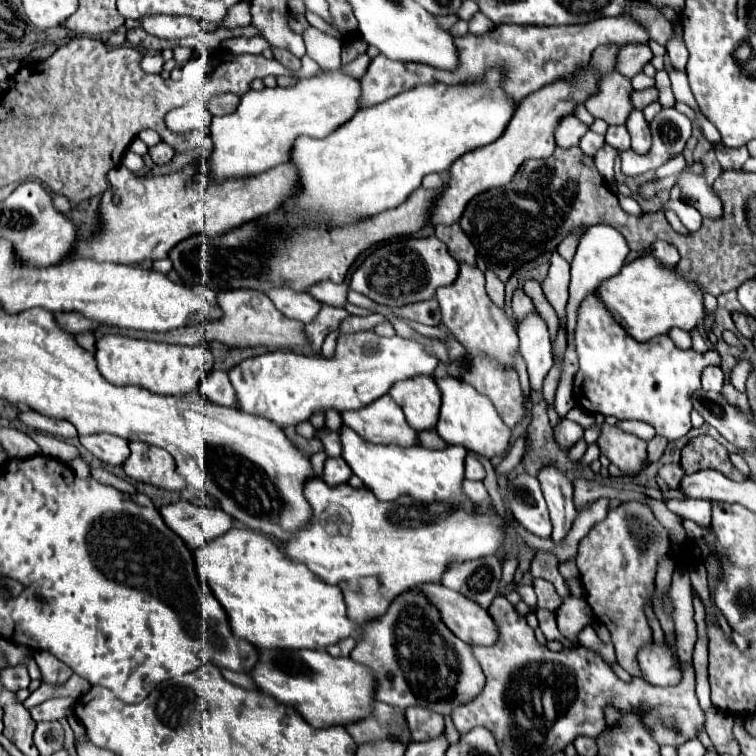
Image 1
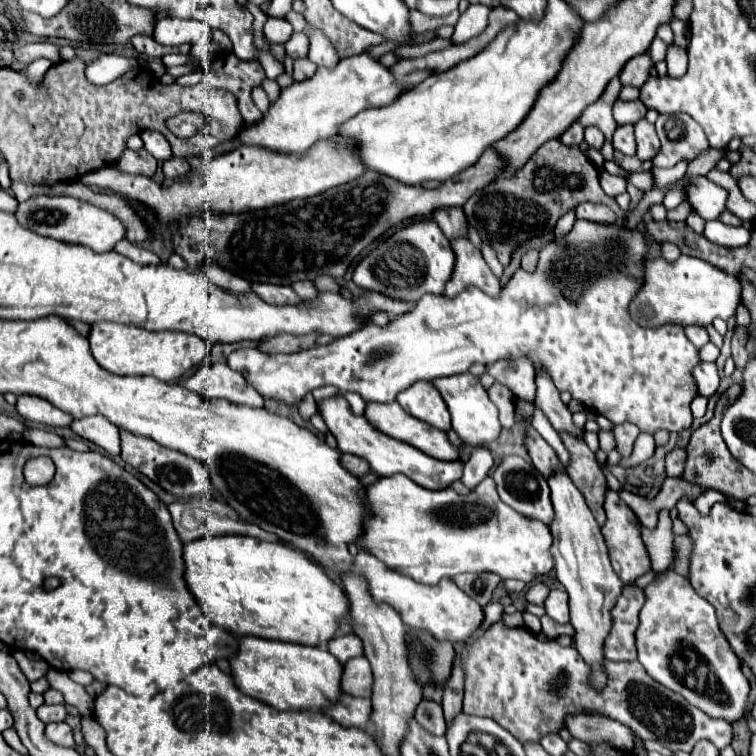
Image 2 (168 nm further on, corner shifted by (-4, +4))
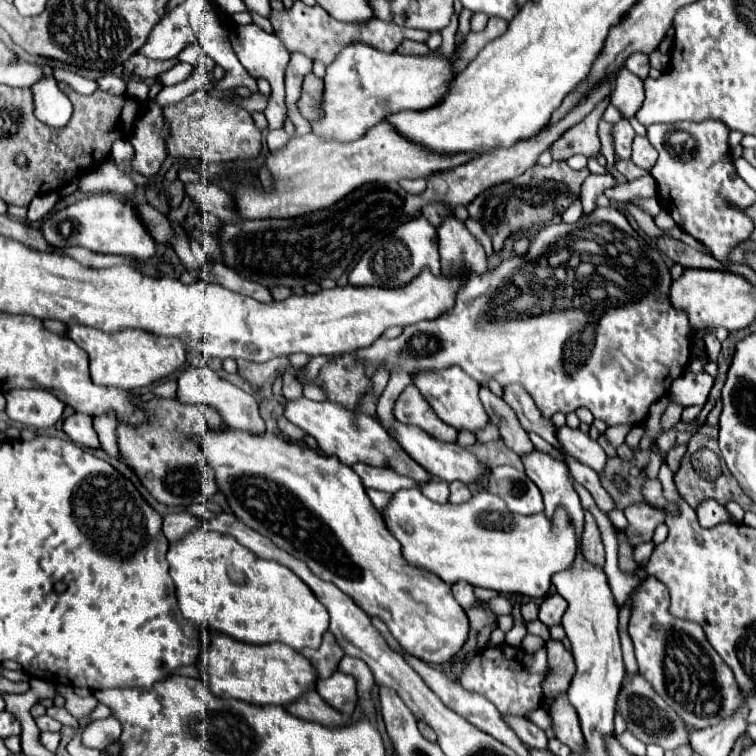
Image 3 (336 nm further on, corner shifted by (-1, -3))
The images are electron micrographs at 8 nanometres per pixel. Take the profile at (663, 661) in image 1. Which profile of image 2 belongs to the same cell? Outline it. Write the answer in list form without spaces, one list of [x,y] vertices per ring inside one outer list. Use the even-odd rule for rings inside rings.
[[[674,570],[662,574],[644,590],[646,602],[640,610],[640,626],[636,630],[638,662],[662,686],[682,694],[690,704],[698,706],[706,714],[714,718],[726,718],[730,722],[732,694],[734,698],[738,696],[734,702],[744,706],[748,700],[746,690],[750,692],[750,684],[740,670],[740,660],[730,662],[730,656],[736,654],[718,626],[714,606],[694,594],[690,582]],[[738,690],[744,690],[744,694]]]

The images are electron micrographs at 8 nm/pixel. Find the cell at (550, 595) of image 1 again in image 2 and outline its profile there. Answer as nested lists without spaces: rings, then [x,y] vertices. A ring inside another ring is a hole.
[[[538,582],[538,584],[530,586],[530,590],[526,592],[526,598],[528,598],[528,602],[530,602],[530,604],[544,604],[544,600],[546,600],[548,592],[550,592],[550,588],[548,588],[546,584]]]

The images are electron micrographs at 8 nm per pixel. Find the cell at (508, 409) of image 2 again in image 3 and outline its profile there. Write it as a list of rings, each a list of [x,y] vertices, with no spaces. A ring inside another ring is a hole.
[[[487,425],[485,429],[479,429],[479,433],[475,433],[475,437],[479,443],[489,443],[489,441],[499,439],[499,433],[497,433],[495,425]]]

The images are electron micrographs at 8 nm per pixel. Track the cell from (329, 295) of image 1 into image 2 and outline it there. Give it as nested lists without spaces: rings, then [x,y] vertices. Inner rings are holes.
[[[300,280],[300,282],[296,282],[296,284],[294,284],[294,290],[296,290],[296,294],[300,294],[302,300],[314,300],[314,298],[320,294],[318,288],[314,286],[314,282],[310,282],[310,280]]]

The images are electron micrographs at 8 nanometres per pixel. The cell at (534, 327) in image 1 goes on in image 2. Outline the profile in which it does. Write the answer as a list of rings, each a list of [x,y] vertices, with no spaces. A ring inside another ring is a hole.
[[[544,368],[536,370],[536,398],[534,398],[534,406],[544,412],[544,416],[550,420],[550,424],[556,430],[568,430],[568,432],[572,432],[576,436],[584,434],[580,428],[576,428],[572,424],[572,414],[566,408],[566,404],[560,400],[558,390],[556,390],[550,374],[546,374]]]

